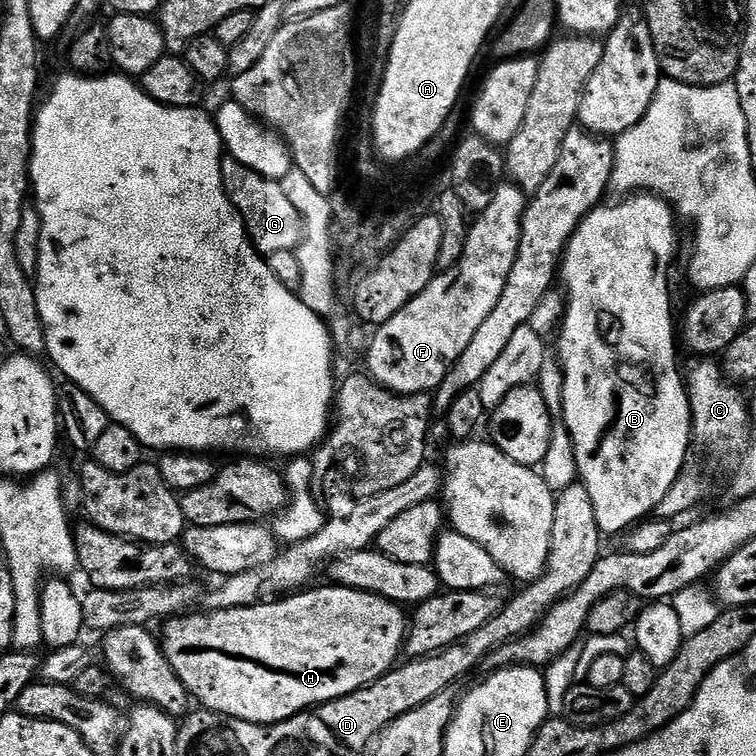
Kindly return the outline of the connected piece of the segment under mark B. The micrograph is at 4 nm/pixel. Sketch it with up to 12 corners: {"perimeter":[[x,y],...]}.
{"perimeter":[[668,201],[581,220],[562,422],[601,533],[685,471]]}

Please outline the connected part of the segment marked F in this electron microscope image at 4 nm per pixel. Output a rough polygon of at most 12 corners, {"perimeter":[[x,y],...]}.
{"perimeter":[[501,183],[456,266],[373,331],[366,372],[435,393],[502,298],[525,193]]}

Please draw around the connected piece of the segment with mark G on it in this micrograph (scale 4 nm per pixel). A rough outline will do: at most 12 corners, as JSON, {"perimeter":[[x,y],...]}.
{"perimeter":[[231,158],[226,194],[257,252],[292,252],[300,215],[279,182]]}

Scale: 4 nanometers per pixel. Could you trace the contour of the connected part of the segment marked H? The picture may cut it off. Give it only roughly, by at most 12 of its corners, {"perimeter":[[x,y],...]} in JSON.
{"perimeter":[[309,587],[163,625],[209,712],[277,724],[392,671],[401,605]]}

